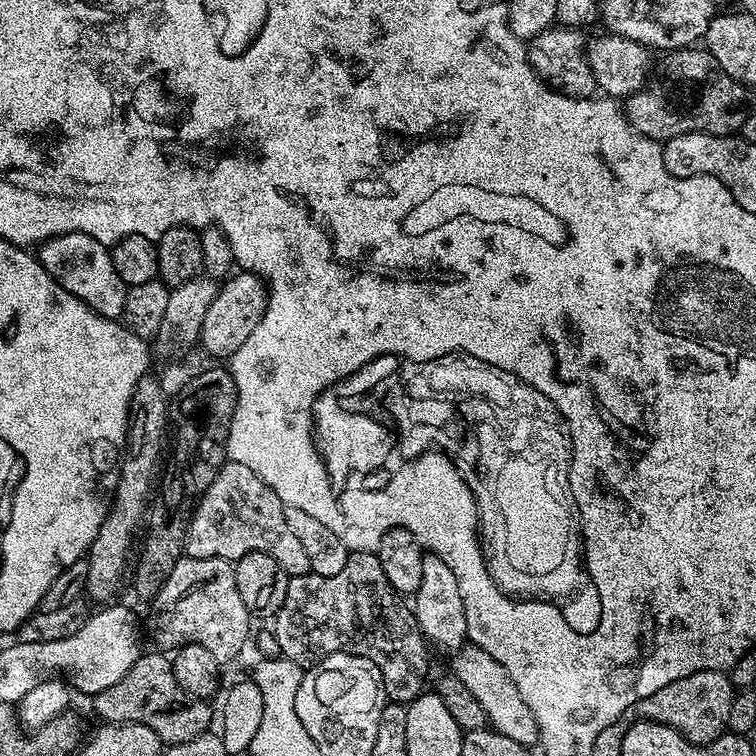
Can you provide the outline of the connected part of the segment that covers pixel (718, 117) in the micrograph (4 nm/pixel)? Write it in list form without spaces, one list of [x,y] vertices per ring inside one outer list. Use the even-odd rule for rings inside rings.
[[[700,46],[677,48],[663,59],[660,73],[657,76],[655,73],[645,87],[623,101],[624,115],[635,132],[657,142],[695,132],[705,132],[711,136],[739,133],[748,113],[754,108],[748,97],[751,96],[748,87],[727,76],[716,59]]]

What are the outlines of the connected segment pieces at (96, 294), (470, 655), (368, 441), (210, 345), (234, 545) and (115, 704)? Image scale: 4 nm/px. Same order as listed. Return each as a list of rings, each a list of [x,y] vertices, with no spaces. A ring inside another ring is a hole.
[[[64,232],[60,236],[52,236],[49,240],[44,241],[38,248],[38,259],[40,265],[54,277],[67,292],[74,294],[79,300],[84,300],[90,310],[102,314],[111,320],[123,317],[124,307],[126,306],[126,294],[128,285],[118,278],[118,273],[114,271],[114,262],[109,245],[98,242],[90,234],[81,232]]]
[[[465,646],[459,649],[451,660],[451,675],[456,676],[458,682],[462,682],[462,686],[466,686],[466,690],[470,690],[470,694],[474,694],[478,706],[482,706],[482,710],[486,710],[486,718],[491,731],[502,734],[506,738],[514,738],[514,742],[525,746],[535,745],[539,741],[538,724],[534,722],[534,714],[530,714],[530,706],[526,706],[526,702],[522,702],[522,694],[518,694],[518,684],[510,680],[510,674],[506,674],[502,662],[494,662],[494,658],[490,658],[490,654],[486,654],[486,650],[475,646]]]
[[[317,396],[313,399],[312,423],[313,440],[333,487],[340,488],[354,472],[368,474],[380,469],[389,460],[392,452],[394,454],[395,435],[385,423],[341,412],[334,398]]]
[[[243,270],[227,277],[217,287],[214,302],[210,302],[210,310],[206,310],[206,318],[202,318],[199,347],[204,347],[212,356],[232,357],[238,346],[256,330],[267,305],[268,289],[261,277]]]
[[[226,462],[220,473],[210,482],[188,522],[188,536],[184,540],[184,550],[194,558],[217,556],[229,562],[241,560],[247,552],[270,554],[289,578],[307,576],[310,572],[310,558],[299,544],[298,538],[286,526],[285,504],[278,494],[250,470],[250,466]]]
[[[145,651],[114,686],[96,694],[96,712],[101,716],[101,721],[109,724],[150,726],[150,730],[154,730],[154,734],[158,734],[165,745],[190,742],[190,738],[198,738],[213,727],[213,705],[209,701],[186,694],[174,678],[171,659],[156,652]]]

